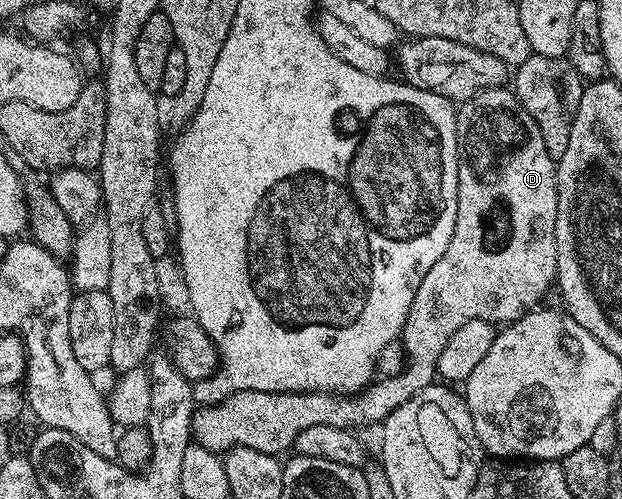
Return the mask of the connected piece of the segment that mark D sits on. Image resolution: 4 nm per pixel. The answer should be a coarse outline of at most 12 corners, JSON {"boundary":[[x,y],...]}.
{"boundary":[[512,89],[457,110],[455,232],[414,293],[402,371],[358,394],[240,390],[218,452],[384,422],[467,320],[557,281],[557,164]]}

